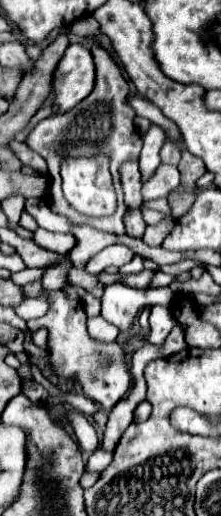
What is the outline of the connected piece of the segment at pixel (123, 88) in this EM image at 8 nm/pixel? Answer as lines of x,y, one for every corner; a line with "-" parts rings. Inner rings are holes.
98,44
92,46
92,56
96,62
96,86
92,90
92,94
88,98
84,98
80,104
76,104
72,110
62,112
62,114
54,114
46,120
42,120
30,134
26,144
36,150
40,156
44,156
44,160
48,162
48,174
50,174
50,200
52,200
52,210
58,214
68,216
74,224
90,224
98,230
104,232
112,232
122,236
124,234
124,214
126,214
126,206
122,202
122,188
120,188
120,174
118,168
122,162
126,160
136,160
140,156
142,150
142,136
136,132
134,128
134,116
132,110
128,110
128,104
124,102
124,98
128,96
128,84
122,76
120,66
114,62
114,58
-
96,150
108,150
110,158
112,158
112,180
114,180
114,188
118,194
118,206
116,206
116,214
106,216
106,218
92,218
92,216
82,216
76,210
72,210
72,206
68,206
64,194
62,194
62,182
60,182
60,156
64,154
96,154

